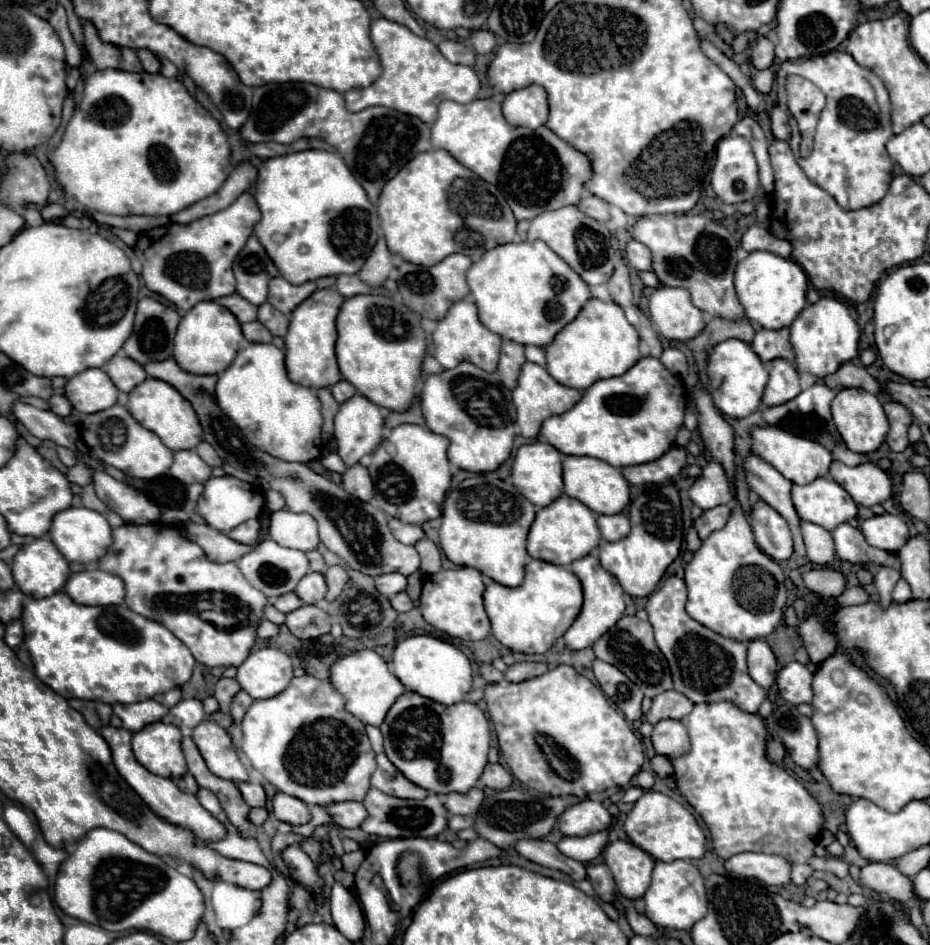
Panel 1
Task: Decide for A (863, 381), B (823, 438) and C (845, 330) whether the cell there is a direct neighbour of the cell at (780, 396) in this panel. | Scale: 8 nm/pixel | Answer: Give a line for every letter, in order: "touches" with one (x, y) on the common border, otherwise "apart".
A: apart
B: touches (786, 401)
C: touches (797, 370)

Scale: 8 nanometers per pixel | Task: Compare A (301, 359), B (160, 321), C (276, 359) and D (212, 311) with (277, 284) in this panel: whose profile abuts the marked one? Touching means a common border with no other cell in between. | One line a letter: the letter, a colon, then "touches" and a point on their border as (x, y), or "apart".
A: touches (303, 301)
B: apart
C: apart
D: apart

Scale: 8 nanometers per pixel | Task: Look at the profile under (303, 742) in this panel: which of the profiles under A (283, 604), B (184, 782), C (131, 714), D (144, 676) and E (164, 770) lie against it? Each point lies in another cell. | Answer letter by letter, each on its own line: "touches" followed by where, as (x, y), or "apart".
A: apart
B: apart
C: apart
D: apart
E: apart

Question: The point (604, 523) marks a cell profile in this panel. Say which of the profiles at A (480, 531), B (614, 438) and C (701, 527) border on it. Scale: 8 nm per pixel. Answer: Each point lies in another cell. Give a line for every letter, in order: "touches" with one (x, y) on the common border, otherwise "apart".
A: apart
B: apart
C: apart

